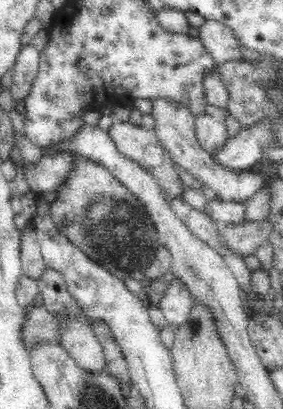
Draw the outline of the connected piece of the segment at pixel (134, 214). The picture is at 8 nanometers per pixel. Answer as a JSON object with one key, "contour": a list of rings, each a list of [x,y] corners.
{"contour":[[[70,153],[70,170],[65,180],[56,188],[55,198],[50,203],[49,219],[56,223],[57,229],[74,247],[88,258],[111,272],[116,278],[134,278],[140,280],[143,270],[154,260],[155,252],[160,248],[159,236],[151,216],[112,173],[101,164],[78,154]]]}

